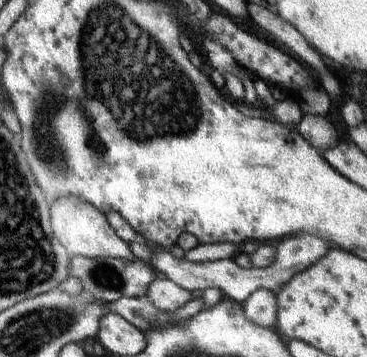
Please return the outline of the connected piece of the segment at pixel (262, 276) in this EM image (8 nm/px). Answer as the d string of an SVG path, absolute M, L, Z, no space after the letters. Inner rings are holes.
M303 234L303 236L287 238L287 240L280 242L277 248L275 248L275 260L273 260L271 266L264 269L244 269L231 259L205 263L189 262L189 260L185 259L179 260L171 255L168 249L155 244L155 242L143 240L143 244L147 244L147 246L153 248L153 254L151 254L151 260L149 260L150 264L155 266L160 272L163 272L167 276L167 279L175 282L177 286L181 286L181 288L189 290L191 293L194 293L193 290L198 290L200 294L209 288L219 288L226 298L231 298L231 300L235 300L235 302L241 304L257 289L272 290L277 294L281 290L281 286L289 282L291 276L295 276L299 270L305 270L307 266L315 264L329 250L329 246L327 246L325 240L321 240L317 236Z

